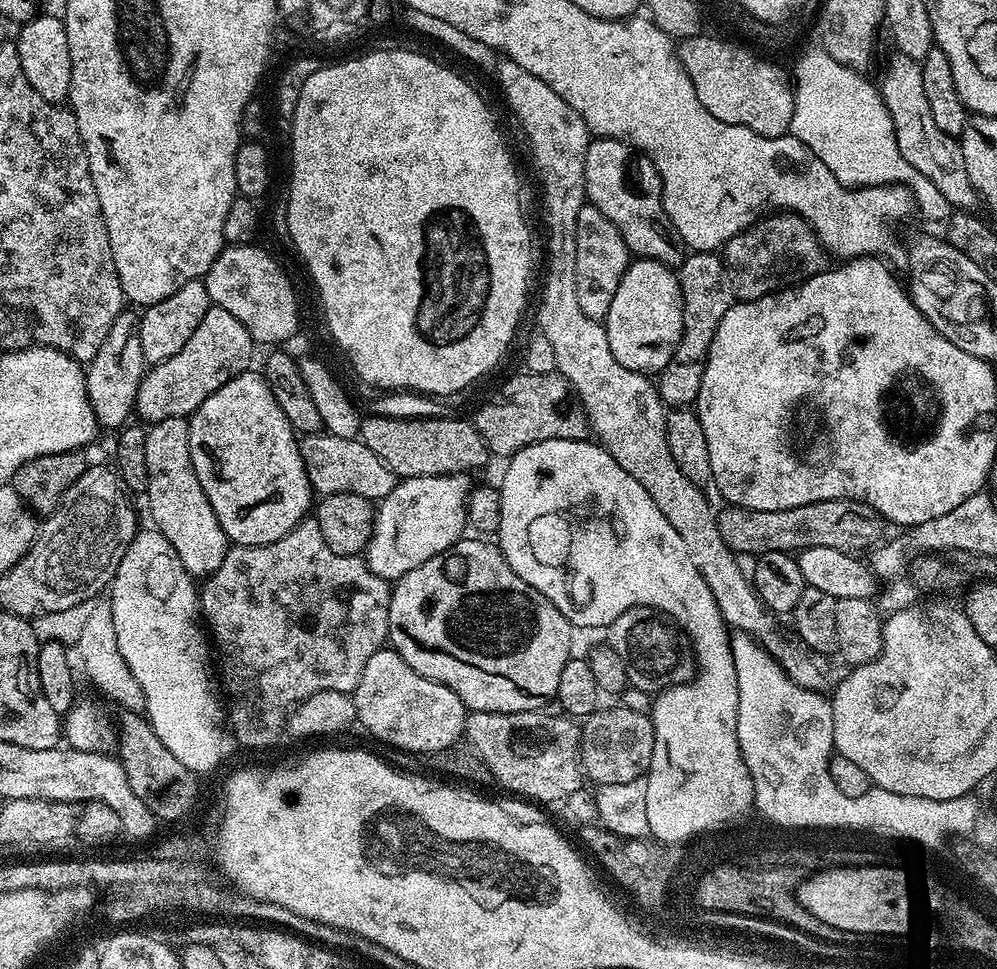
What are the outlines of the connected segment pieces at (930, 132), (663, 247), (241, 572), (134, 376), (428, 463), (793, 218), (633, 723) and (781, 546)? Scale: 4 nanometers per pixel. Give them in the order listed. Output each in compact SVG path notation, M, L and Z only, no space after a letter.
M892 54L888 65L884 68L884 77L878 80L878 91L884 100L886 110L894 122L894 134L898 142L898 150L902 150L902 158L918 170L918 174L926 174L934 186L952 204L956 210L972 210L978 204L976 192L972 189L970 174L966 174L966 162L962 158L960 141L957 137L942 134L938 126L934 126L934 118L930 115L930 102L926 102L926 93L922 86L922 70L919 60L911 60L899 54Z
M593 139L586 150L584 181L587 199L602 210L602 214L606 214L614 226L618 226L633 257L657 260L669 266L678 266L684 261L686 249L664 213L664 187L649 156L623 144L621 140Z
M314 518L299 520L278 542L270 542L262 546L246 546L237 544L229 547L226 558L222 558L222 566L214 570L211 576L203 581L198 592L198 603L202 613L203 623L210 633L211 643L220 651L218 672L224 675L226 696L226 720L230 725L231 735L244 748L272 748L279 742L276 731L285 723L285 713L300 701L310 698L310 694L318 694L322 690L338 690L349 694L355 693L358 682L362 678L362 670L366 670L366 662L371 656L385 647L388 638L388 619L390 618L390 598L392 590L389 581L383 580L378 574L368 569L367 559L360 556L343 556L334 554L330 546L326 546L326 538L322 538L322 530L318 530L318 522Z
M135 311L120 312L118 318L114 318L114 326L110 326L110 334L106 334L106 342L98 346L98 354L87 361L84 381L90 406L101 429L119 430L129 423L133 415L138 386L146 371L139 326L140 318Z
M365 415L358 438L398 478L472 474L490 460L489 450L471 419L399 420L396 416Z
M787 210L769 214L746 231L730 238L722 249L722 259L728 265L736 285L736 300L757 300L774 292L803 284L825 271L826 249L816 232L801 216Z
M604 708L592 713L582 724L580 738L580 763L585 777L593 780L593 785L621 784L634 782L647 773L654 754L654 726L647 711L635 712L632 708Z
M823 500L794 506L790 510L750 510L728 506L724 513L719 513L718 521L726 546L737 554L798 554L810 546L830 546L830 550L860 554L863 548L871 550L877 547L886 536L884 517L857 500Z

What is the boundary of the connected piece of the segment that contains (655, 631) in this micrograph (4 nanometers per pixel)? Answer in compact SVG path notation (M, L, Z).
M628 608L607 625L606 632L607 647L614 649L618 658L622 658L629 670L628 682L633 689L636 687L640 692L659 694L674 684L685 683L693 675L693 665L684 661L684 652L680 649L681 637L677 629L653 609Z

